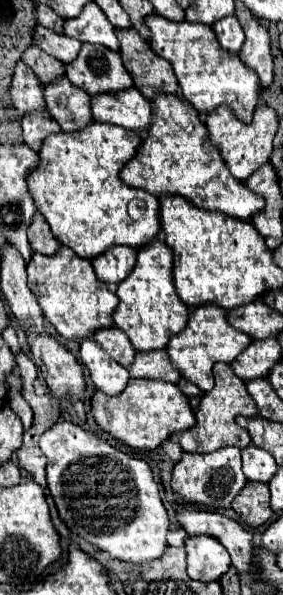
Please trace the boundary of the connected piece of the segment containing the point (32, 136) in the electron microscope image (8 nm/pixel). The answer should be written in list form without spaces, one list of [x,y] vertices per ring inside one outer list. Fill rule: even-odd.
[[[36,110],[34,114],[26,114],[22,120],[22,136],[24,142],[34,150],[40,152],[44,138],[50,134],[58,134],[62,128],[58,122],[46,112],[46,110]]]

